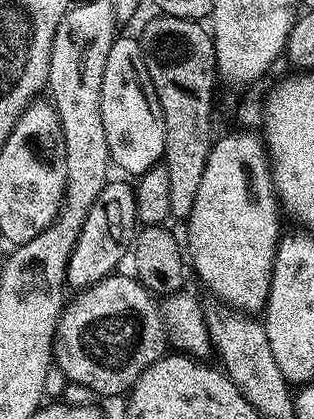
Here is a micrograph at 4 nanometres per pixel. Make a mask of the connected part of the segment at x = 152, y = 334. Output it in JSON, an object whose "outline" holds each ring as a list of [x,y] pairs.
{"outline":[[[118,274],[107,275],[75,295],[58,317],[53,362],[69,382],[86,386],[95,396],[125,396],[137,379],[167,354],[159,304],[137,279]]]}

